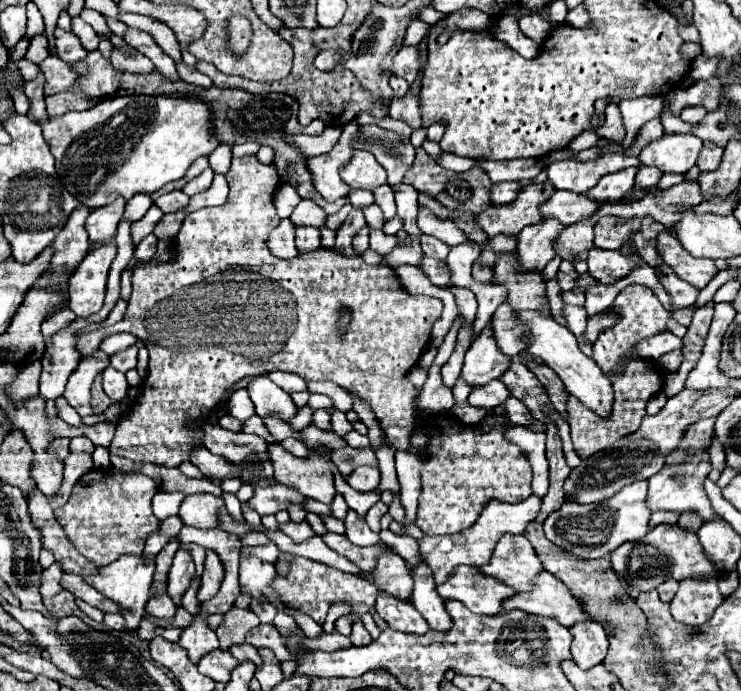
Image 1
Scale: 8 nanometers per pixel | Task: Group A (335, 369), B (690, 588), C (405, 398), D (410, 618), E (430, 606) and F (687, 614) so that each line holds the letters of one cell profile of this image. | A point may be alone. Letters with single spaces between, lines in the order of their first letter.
A C
B F
D
E

